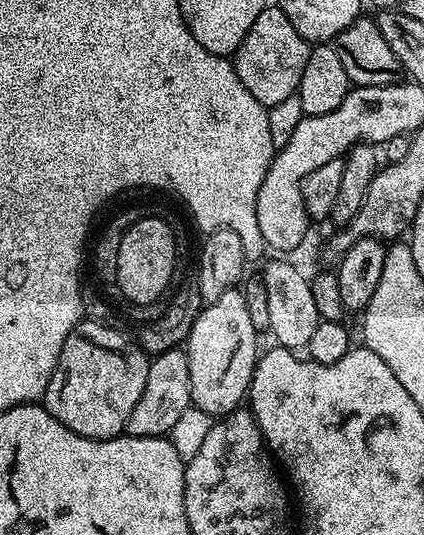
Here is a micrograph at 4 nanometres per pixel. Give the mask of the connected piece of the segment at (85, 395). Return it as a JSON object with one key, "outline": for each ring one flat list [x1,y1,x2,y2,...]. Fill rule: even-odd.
{"outline":[[82,321,77,324,75,329,71,329,67,341,63,341,63,349,59,353,59,361,55,365,55,373,51,377,51,381,47,385,43,396,43,405,49,410,51,417,55,417,55,421,67,425,67,429,71,429,75,433,79,433,88,439,115,439,118,435,122,434,127,425,127,417,131,417,131,409,135,409,139,397,143,397,143,385,147,385,150,356,146,355,134,340,132,343,123,332,116,331,116,329,111,326,112,325,108,322]]}

